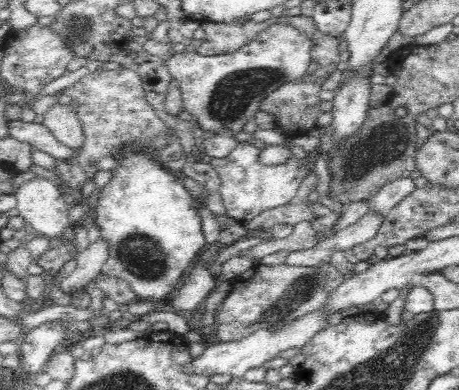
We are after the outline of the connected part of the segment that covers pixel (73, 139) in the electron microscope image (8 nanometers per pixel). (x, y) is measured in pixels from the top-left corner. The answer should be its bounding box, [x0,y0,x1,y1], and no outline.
[44,104,85,152]

